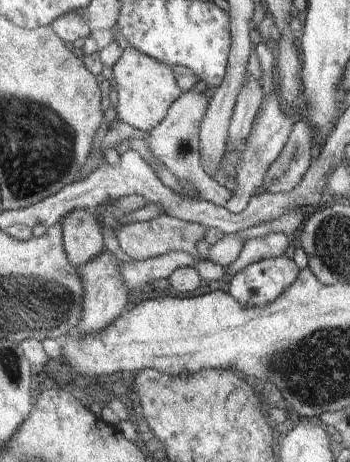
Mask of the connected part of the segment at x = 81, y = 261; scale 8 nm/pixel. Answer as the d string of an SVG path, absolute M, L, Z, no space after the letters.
M78 209L62 221L64 244L70 262L81 267L104 253L102 224L90 210Z

